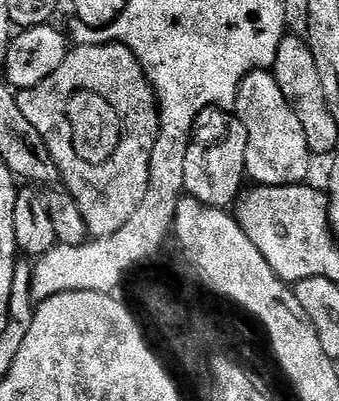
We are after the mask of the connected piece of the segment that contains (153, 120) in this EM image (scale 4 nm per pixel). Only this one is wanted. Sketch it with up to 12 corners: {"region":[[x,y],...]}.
{"region":[[123,44],[21,89],[87,233],[148,190],[158,100]]}

